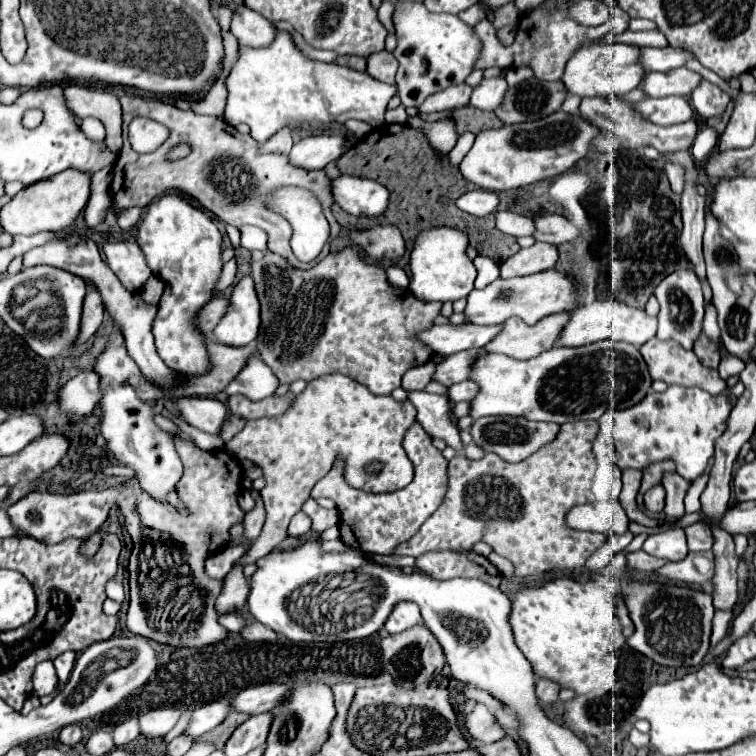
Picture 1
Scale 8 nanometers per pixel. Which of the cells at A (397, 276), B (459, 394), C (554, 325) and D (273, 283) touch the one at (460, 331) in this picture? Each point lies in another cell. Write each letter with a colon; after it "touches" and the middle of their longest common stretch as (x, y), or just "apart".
A: apart
B: apart
C: touches (493, 338)
D: touches (420, 341)

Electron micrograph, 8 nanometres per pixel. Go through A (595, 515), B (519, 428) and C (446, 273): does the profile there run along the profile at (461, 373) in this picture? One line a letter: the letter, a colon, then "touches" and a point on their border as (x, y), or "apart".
A: apart
B: apart
C: apart

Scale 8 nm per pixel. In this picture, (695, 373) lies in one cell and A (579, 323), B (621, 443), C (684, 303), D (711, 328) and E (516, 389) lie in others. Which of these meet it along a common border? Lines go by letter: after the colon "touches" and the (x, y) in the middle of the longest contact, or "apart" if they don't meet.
A: touches (647, 341)
B: touches (698, 387)
C: touches (674, 341)
D: apart
E: touches (645, 363)

